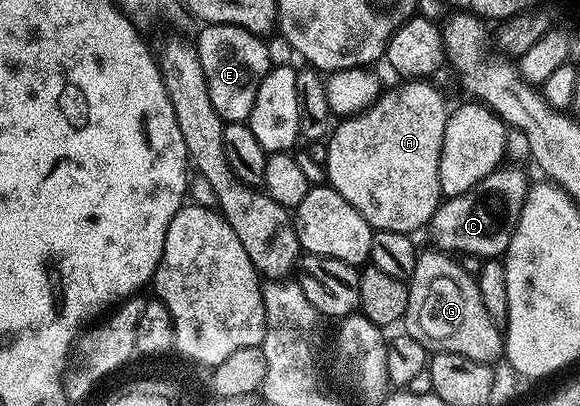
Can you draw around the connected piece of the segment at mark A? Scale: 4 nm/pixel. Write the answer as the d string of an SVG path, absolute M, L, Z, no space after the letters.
M405 79L394 89L386 88L373 104L361 113L355 113L336 122L327 144L327 181L339 191L374 230L399 231L410 235L416 229L424 230L435 215L443 198L439 183L439 159L443 151L443 131L451 112L445 106L445 97L429 79Z

